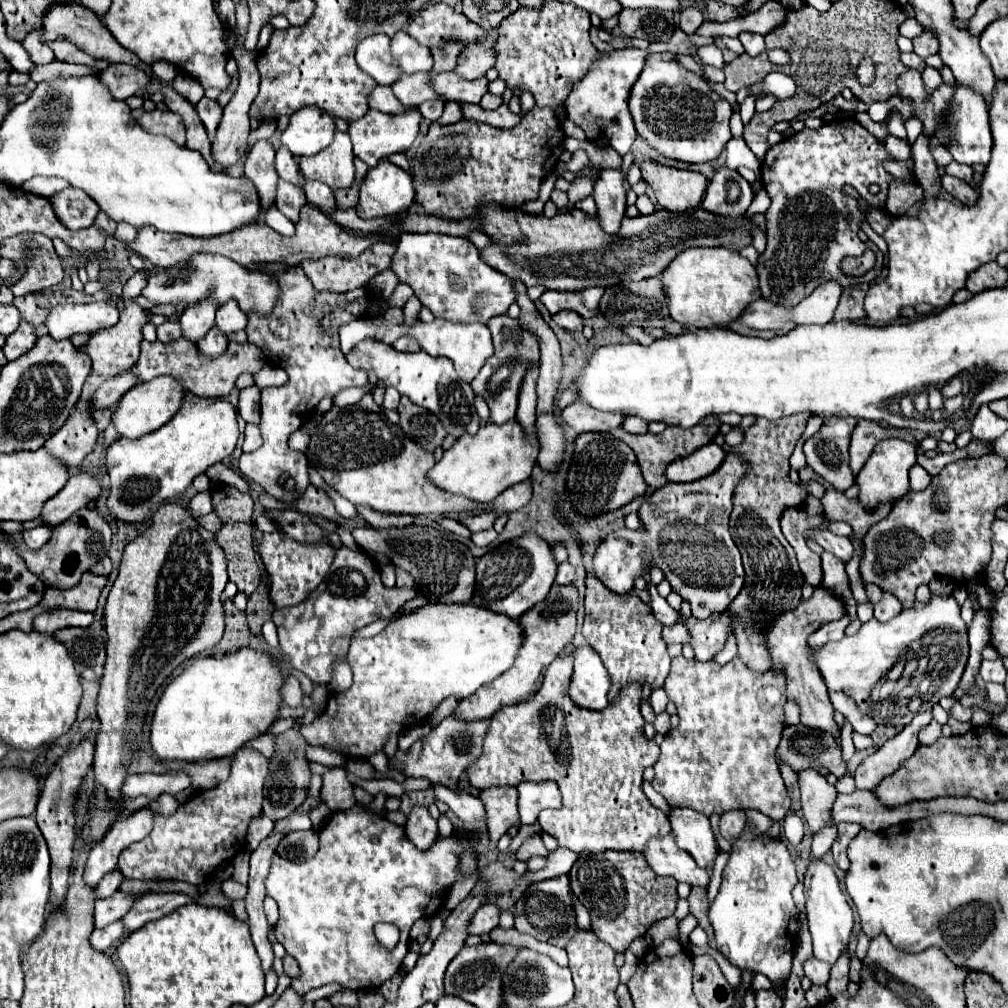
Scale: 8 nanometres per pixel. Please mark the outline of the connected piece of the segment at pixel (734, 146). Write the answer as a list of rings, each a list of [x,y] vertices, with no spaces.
[[[732,137],[732,139],[728,141],[726,149],[728,149],[726,165],[728,165],[730,169],[748,167],[748,169],[752,169],[756,175],[760,175],[760,163],[754,159],[754,153],[748,149],[748,145],[744,143],[744,139]]]

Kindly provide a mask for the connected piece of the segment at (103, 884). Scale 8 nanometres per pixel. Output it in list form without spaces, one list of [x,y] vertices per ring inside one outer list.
[[[116,867],[114,871],[110,871],[110,875],[104,875],[104,879],[98,883],[98,887],[96,887],[96,893],[98,893],[98,897],[100,899],[104,899],[104,897],[110,897],[118,887],[120,887],[120,879],[124,879],[124,875],[122,875],[122,871]]]

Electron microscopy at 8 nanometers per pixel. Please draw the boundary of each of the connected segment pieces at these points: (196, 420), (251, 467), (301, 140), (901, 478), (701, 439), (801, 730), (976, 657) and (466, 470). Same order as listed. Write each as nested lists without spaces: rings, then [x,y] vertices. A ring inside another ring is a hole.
[[[186,393],[182,407],[166,425],[162,425],[160,429],[156,429],[140,439],[118,439],[116,443],[110,445],[108,455],[106,455],[108,457],[108,475],[110,475],[110,497],[108,497],[110,513],[128,523],[144,521],[162,503],[184,493],[196,475],[204,473],[216,461],[230,457],[236,447],[238,435],[240,435],[240,431],[238,431],[238,421],[236,421],[236,409],[232,403],[228,403],[224,399],[200,399],[198,395]]]
[[[291,266],[284,271],[266,271],[262,269],[263,273],[273,276],[280,288],[280,298],[276,303],[276,307],[272,309],[272,315],[259,315],[255,311],[248,315],[248,325],[246,325],[246,335],[248,335],[248,343],[254,343],[256,347],[260,347],[264,351],[264,355],[276,363],[278,367],[282,367],[286,373],[288,373],[288,383],[282,385],[282,387],[266,387],[262,389],[262,423],[260,423],[260,433],[262,433],[262,447],[254,453],[244,453],[238,461],[238,469],[244,477],[252,479],[254,483],[262,485],[262,489],[270,495],[274,495],[276,499],[282,499],[282,501],[292,501],[296,499],[306,487],[308,487],[308,461],[306,461],[306,455],[302,451],[292,451],[288,447],[288,439],[290,435],[308,419],[312,417],[318,401],[324,397],[324,395],[336,395],[340,389],[346,389],[346,387],[358,387],[358,385],[366,385],[368,383],[368,377],[364,371],[356,371],[354,367],[348,365],[346,357],[342,355],[340,351],[340,345],[338,345],[338,327],[340,325],[346,325],[350,321],[356,321],[356,319],[364,319],[370,315],[370,305],[374,305],[378,301],[378,297],[374,295],[374,291],[370,287],[358,287],[354,291],[348,291],[348,293],[334,293],[334,291],[316,291],[312,283],[308,283],[306,275],[302,267]],[[282,473],[288,473],[294,481],[296,481],[296,491],[294,493],[286,493],[284,487],[278,485],[278,477]]]
[[[302,107],[290,117],[288,129],[282,133],[282,143],[294,155],[314,155],[332,143],[336,121],[320,107]]]
[[[884,439],[880,441],[866,465],[860,469],[860,475],[856,475],[856,483],[860,487],[858,501],[864,507],[864,511],[874,513],[880,503],[894,503],[900,497],[908,493],[908,471],[916,463],[916,447],[902,439]]]
[[[708,417],[710,423],[700,423],[696,425],[694,429],[680,429],[680,427],[666,427],[662,433],[654,435],[654,433],[644,433],[644,435],[632,435],[632,433],[626,433],[622,427],[614,429],[612,435],[618,437],[620,441],[624,441],[628,447],[632,447],[632,451],[636,453],[638,457],[638,463],[642,467],[642,473],[644,473],[644,479],[648,483],[648,487],[654,487],[654,489],[660,489],[664,487],[668,481],[664,477],[664,467],[668,463],[672,463],[674,459],[680,459],[680,457],[686,457],[690,453],[694,453],[696,449],[700,449],[702,445],[708,445],[716,435],[718,435],[718,429],[720,429],[720,421],[716,417]]]
[[[790,725],[784,729],[778,755],[780,761],[794,771],[826,767],[836,777],[842,777],[846,771],[840,743],[832,739],[832,735],[804,725]]]
[[[984,609],[974,611],[974,619],[968,625],[968,635],[970,635],[970,657],[968,657],[964,675],[960,679],[960,685],[952,693],[952,697],[958,701],[972,691],[972,687],[976,683],[974,677],[982,663],[982,649],[986,645],[990,645],[990,615],[988,615],[988,611],[984,611]]]
[[[516,419],[502,425],[488,421],[476,435],[460,435],[460,439],[444,451],[442,459],[432,467],[428,477],[444,491],[464,495],[478,503],[492,503],[504,489],[530,477],[538,451],[538,431],[532,431],[532,439],[528,439]]]

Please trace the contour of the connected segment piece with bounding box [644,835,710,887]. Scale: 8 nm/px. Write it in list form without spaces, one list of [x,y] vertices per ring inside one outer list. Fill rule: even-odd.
[[[666,835],[662,839],[652,839],[644,851],[648,865],[658,875],[670,875],[680,883],[708,887],[710,875],[704,871],[704,867],[698,867],[692,855],[688,855],[684,849],[680,849],[674,843],[672,835]]]

